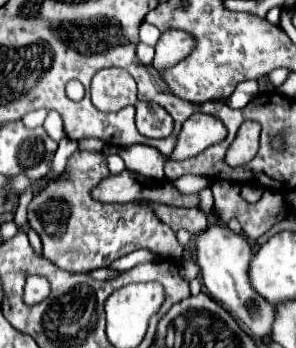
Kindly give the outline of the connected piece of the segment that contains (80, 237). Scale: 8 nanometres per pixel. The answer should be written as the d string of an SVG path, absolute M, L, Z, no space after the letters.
M76 151L68 159L64 175L56 179L54 183L46 185L38 195L34 195L34 199L28 205L28 223L42 239L44 257L70 273L86 273L98 267L108 267L114 259L128 255L136 249L150 249L152 253L164 259L180 261L184 247L178 243L176 233L158 219L158 215L152 211L152 207L146 201L132 201L132 203L116 205L116 203L100 203L92 199L92 187L96 187L106 177L108 177L108 165L104 163L104 153Z

